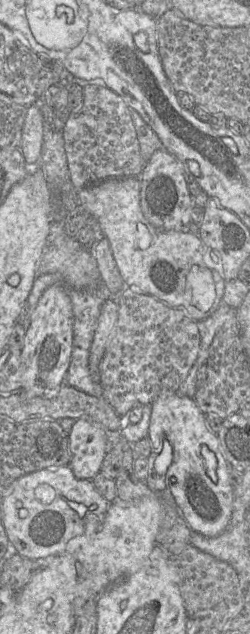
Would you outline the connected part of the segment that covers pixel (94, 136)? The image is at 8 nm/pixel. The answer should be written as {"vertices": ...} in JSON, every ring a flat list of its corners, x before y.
{"vertices":[[84,85,83,103,63,128,69,173,76,189,111,178,139,177,144,163,130,107,105,85]]}

